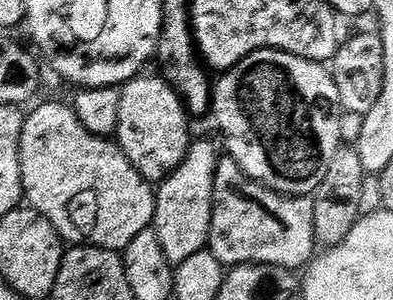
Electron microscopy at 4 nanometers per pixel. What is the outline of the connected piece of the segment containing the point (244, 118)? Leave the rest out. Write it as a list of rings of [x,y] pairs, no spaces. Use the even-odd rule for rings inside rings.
[[[261,49],[248,55],[236,67],[225,70],[212,85],[212,117],[222,128],[226,149],[235,166],[261,185],[287,197],[310,197],[325,181],[332,155],[342,139],[340,91],[333,72],[325,64],[309,61],[279,49]]]

